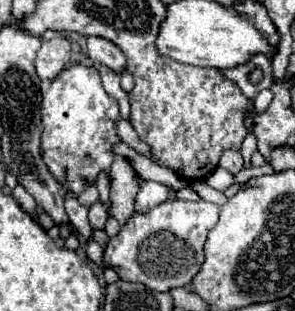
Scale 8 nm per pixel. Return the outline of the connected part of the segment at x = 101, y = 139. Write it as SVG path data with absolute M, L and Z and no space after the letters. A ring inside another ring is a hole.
M79 63L69 65L51 81L49 89L43 93L43 159L53 177L67 191L67 197L79 195L85 189L87 181L95 181L99 171L109 171L113 161L111 145L119 141L115 133L117 117L117 101L105 93L97 67L85 67Z

